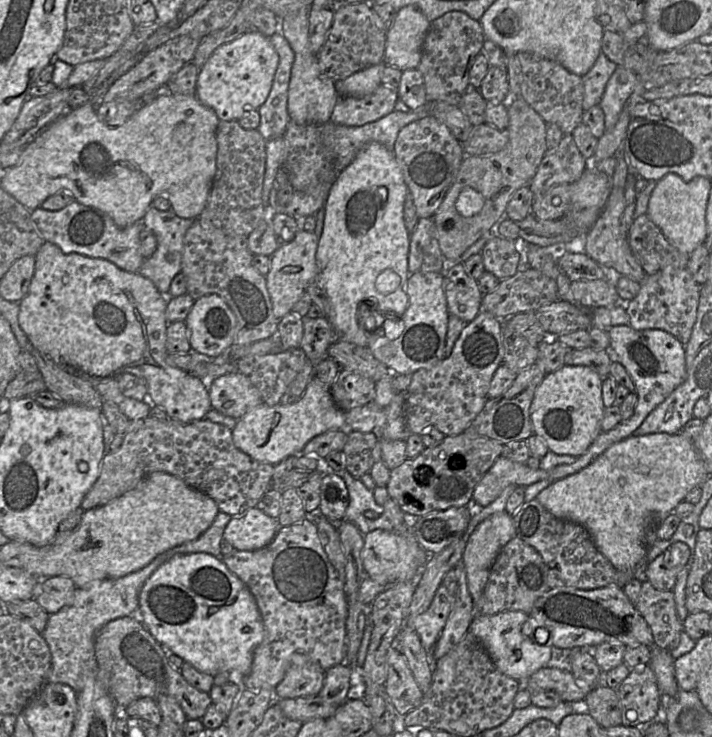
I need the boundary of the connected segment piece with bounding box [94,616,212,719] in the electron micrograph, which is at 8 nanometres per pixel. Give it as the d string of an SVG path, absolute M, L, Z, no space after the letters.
M139 616L117 618L104 625L94 641L99 678L107 684L109 692L121 709L140 698L153 698L161 694L175 698L188 719L202 719L212 704L208 693L202 692L176 671L168 661L168 651L149 633Z

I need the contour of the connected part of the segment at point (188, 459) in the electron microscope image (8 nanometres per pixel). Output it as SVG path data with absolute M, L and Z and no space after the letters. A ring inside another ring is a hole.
M149 415L143 419L132 420L124 434L121 446L115 451L107 451L103 457L99 476L83 498L80 507L86 511L103 506L135 488L145 476L152 472L165 472L180 478L189 486L209 495L215 501L219 511L230 516L237 516L256 507L259 500L271 487L274 466L259 462L236 448L232 432L233 430L225 425L211 422L205 418L199 421L181 422L171 418L158 420Z

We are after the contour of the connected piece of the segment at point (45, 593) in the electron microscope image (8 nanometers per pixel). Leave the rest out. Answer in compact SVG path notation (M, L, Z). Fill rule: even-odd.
M66 576L40 579L35 600L48 613L54 614L73 603L76 585Z

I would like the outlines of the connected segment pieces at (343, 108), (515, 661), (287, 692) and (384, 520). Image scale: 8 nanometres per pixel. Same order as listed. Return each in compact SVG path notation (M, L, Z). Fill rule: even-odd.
M381 84L364 97L339 96L330 121L337 125L363 126L395 110L397 89Z
M504 611L495 615L475 615L469 631L477 637L496 667L505 675L525 682L532 674L541 668L548 667L552 647L540 645L535 639L522 632L523 625L529 619L529 614L521 611Z
M294 653L290 657L288 667L283 680L275 687L275 699L297 698L316 696L324 686L326 670L317 662L301 653Z
M346 470L339 471L337 474L345 481L349 493L345 521L354 523L363 535L376 529L394 530L383 506L376 503L373 491L367 489L360 479L353 477Z

